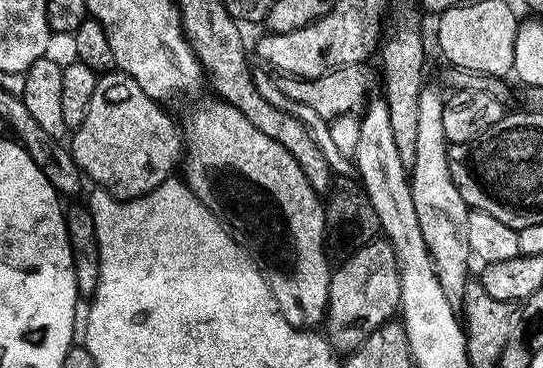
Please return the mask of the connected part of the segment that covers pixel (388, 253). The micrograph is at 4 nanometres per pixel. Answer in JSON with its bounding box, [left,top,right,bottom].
[328,240,405,330]

